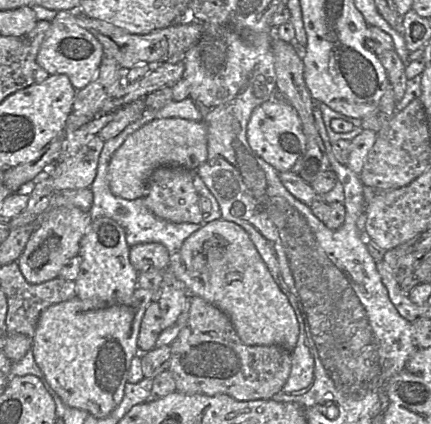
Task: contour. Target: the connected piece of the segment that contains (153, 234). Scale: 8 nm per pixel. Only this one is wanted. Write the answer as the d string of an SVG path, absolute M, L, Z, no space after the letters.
M124 128L117 136L104 141L104 146L99 156L97 173L90 189L93 193L93 203L90 209L91 222L101 217L108 217L116 221L125 232L126 241L129 247L137 244L159 243L166 247L170 256L176 254L183 242L201 225L192 223L173 223L161 219L152 214L145 205L143 198L126 200L114 195L108 182L108 164L113 153L129 136Z

